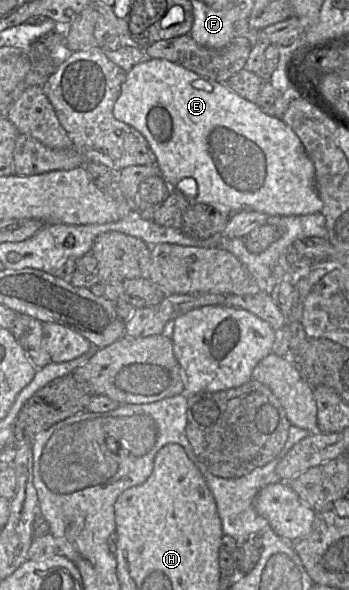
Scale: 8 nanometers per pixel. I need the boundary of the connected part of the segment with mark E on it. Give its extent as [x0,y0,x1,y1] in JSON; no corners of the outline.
[113,58,323,216]

